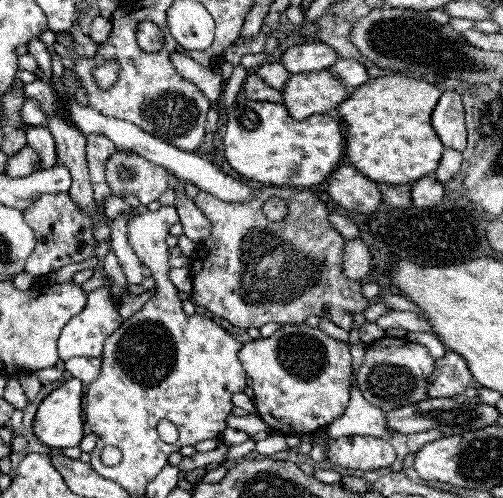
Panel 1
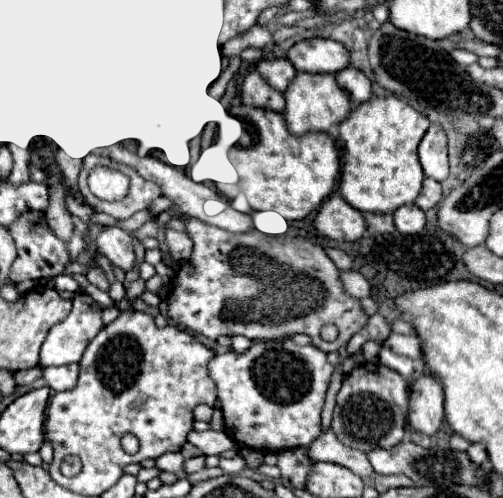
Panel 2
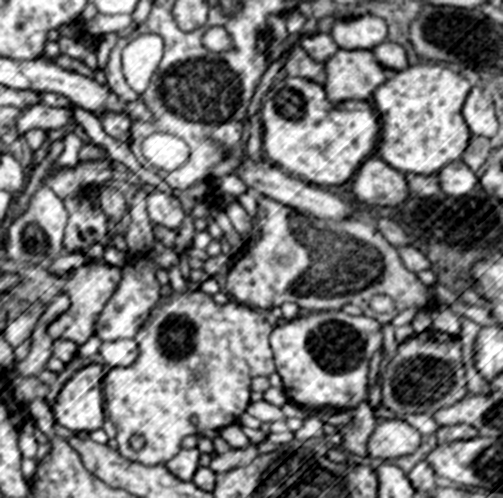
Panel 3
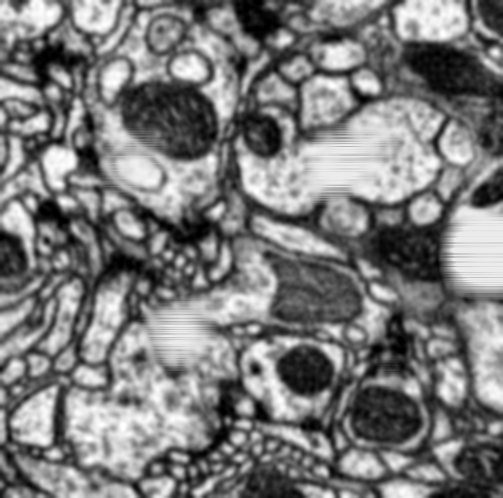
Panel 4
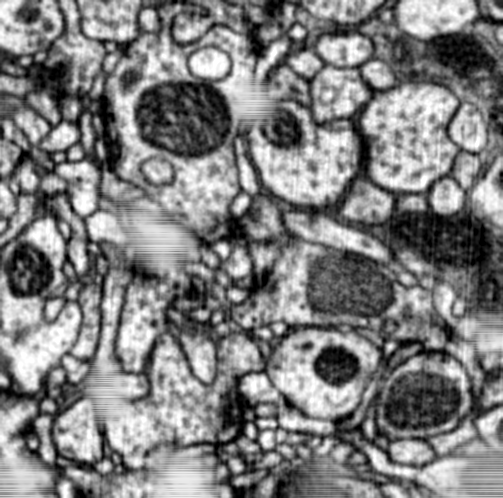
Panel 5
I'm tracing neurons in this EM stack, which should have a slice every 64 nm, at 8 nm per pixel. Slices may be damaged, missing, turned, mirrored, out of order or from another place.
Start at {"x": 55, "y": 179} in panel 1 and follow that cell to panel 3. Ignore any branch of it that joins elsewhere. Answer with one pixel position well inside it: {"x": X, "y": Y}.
{"x": 65, "y": 182}

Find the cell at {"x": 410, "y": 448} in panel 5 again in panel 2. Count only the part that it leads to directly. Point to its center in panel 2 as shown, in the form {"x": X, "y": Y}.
{"x": 328, "y": 482}

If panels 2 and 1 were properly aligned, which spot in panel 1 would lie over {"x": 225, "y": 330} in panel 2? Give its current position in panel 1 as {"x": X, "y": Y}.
{"x": 248, "y": 316}

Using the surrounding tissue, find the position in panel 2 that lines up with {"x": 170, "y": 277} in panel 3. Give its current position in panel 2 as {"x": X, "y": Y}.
{"x": 116, "y": 304}

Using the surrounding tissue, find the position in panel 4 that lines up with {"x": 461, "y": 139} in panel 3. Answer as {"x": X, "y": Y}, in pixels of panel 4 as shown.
{"x": 436, "y": 169}

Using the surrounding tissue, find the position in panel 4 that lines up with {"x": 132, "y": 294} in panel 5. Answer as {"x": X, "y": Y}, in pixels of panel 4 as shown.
{"x": 105, "y": 286}

